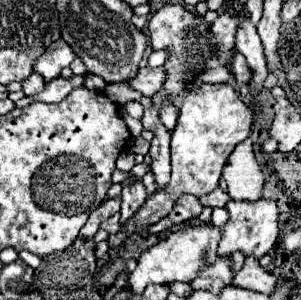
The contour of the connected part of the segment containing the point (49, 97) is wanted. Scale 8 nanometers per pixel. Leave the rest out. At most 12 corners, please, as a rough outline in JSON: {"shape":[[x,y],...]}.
{"shape":[[84,75],[50,81],[42,93],[24,97],[16,105],[26,107],[36,101],[58,103],[72,89],[84,87]]}

